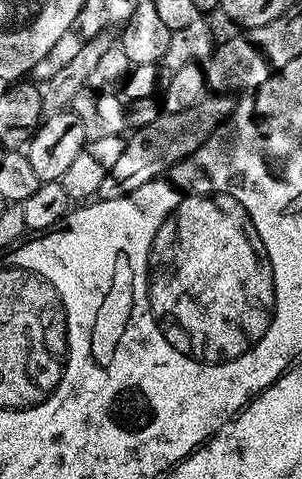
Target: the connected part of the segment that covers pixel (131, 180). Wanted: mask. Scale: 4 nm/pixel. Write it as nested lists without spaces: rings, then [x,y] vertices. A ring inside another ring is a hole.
[[[226,92],[211,93],[184,112],[163,112],[159,118],[152,120],[152,124],[148,124],[148,128],[133,131],[126,138],[126,147],[120,160],[116,160],[112,172],[108,172],[100,184],[97,197],[101,200],[116,200],[120,196],[128,196],[128,192],[141,191],[154,178],[163,177],[180,160],[196,152],[196,148],[207,142],[211,134],[233,114],[236,102],[230,98],[233,97]]]

